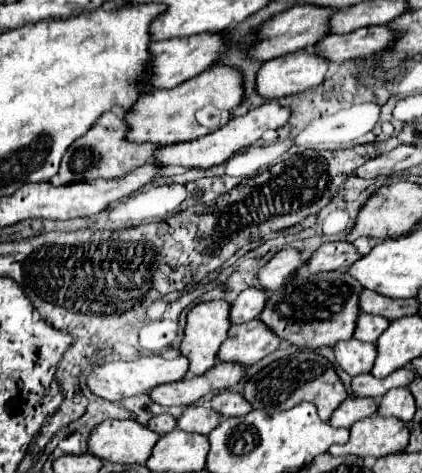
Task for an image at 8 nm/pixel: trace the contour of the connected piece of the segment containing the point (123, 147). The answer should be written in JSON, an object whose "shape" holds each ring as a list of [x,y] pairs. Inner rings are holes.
{"shape":[[[105,112],[105,116],[101,116],[101,120],[97,120],[97,124],[93,124],[93,128],[85,136],[81,136],[69,146],[69,152],[65,152],[61,160],[61,168],[53,176],[51,184],[71,184],[77,180],[93,180],[93,178],[117,178],[131,172],[137,166],[147,164],[147,160],[151,158],[157,146],[129,144],[125,140],[125,132],[127,132],[127,126],[123,118],[115,116],[113,112]]]}

